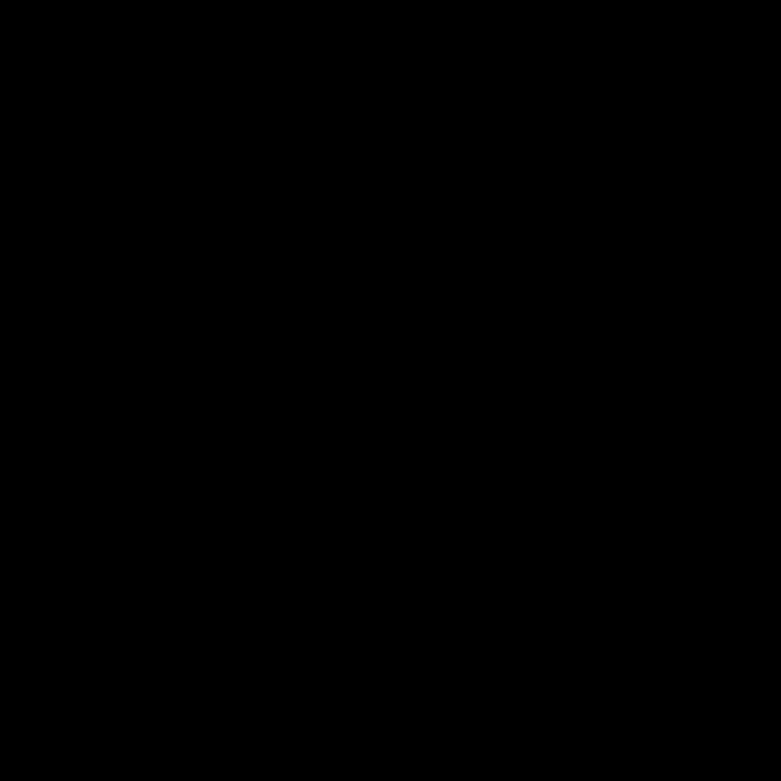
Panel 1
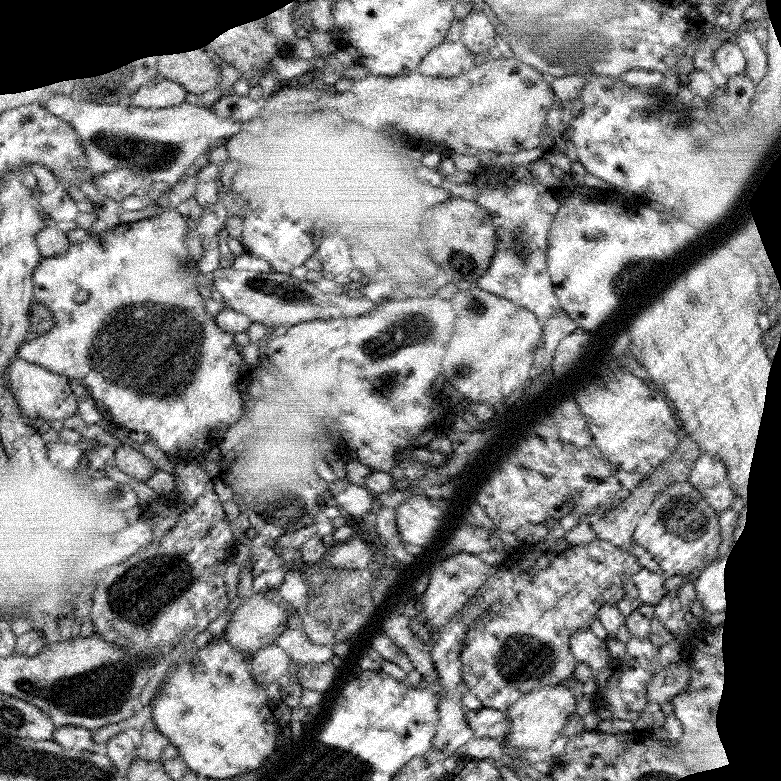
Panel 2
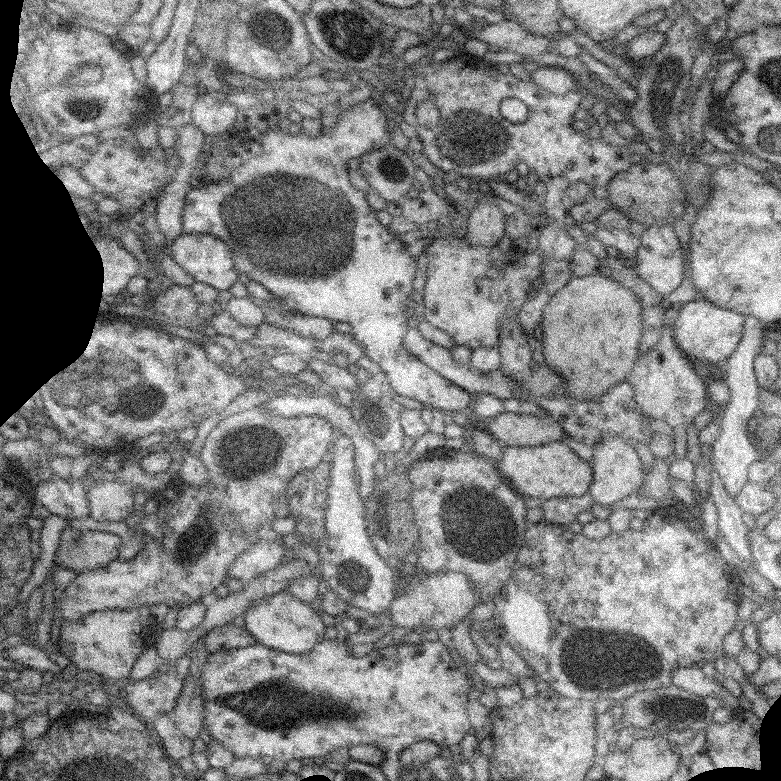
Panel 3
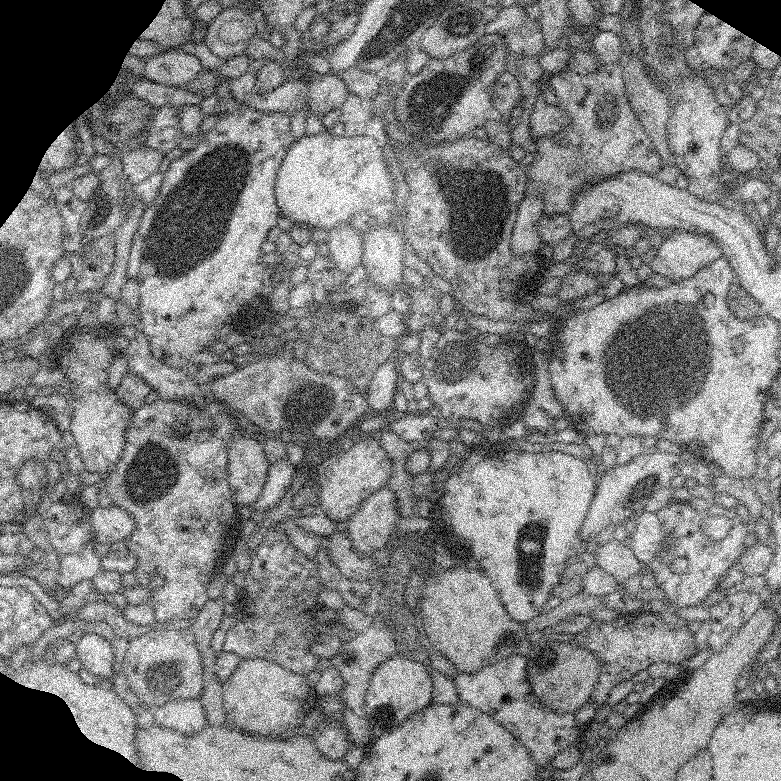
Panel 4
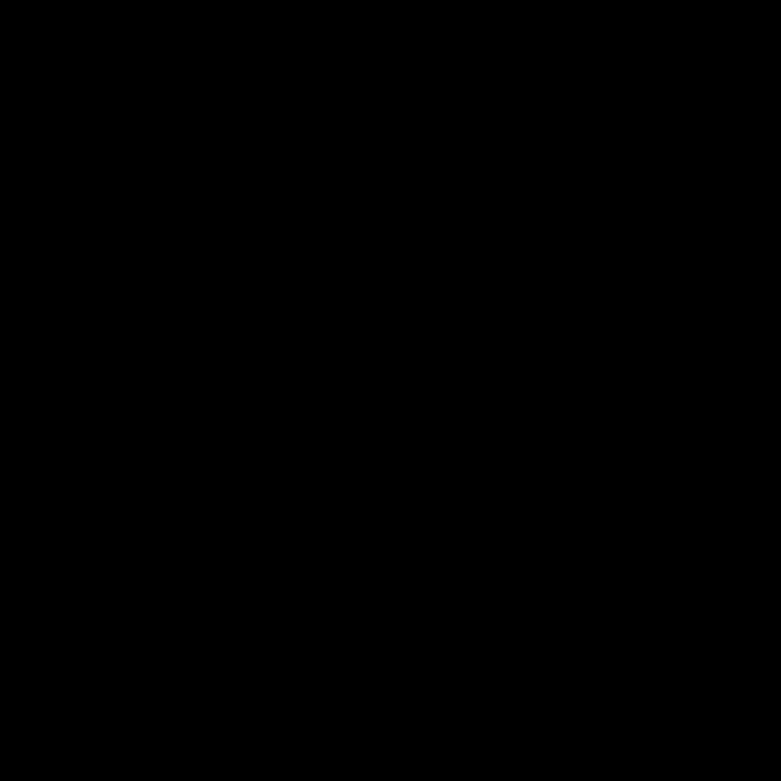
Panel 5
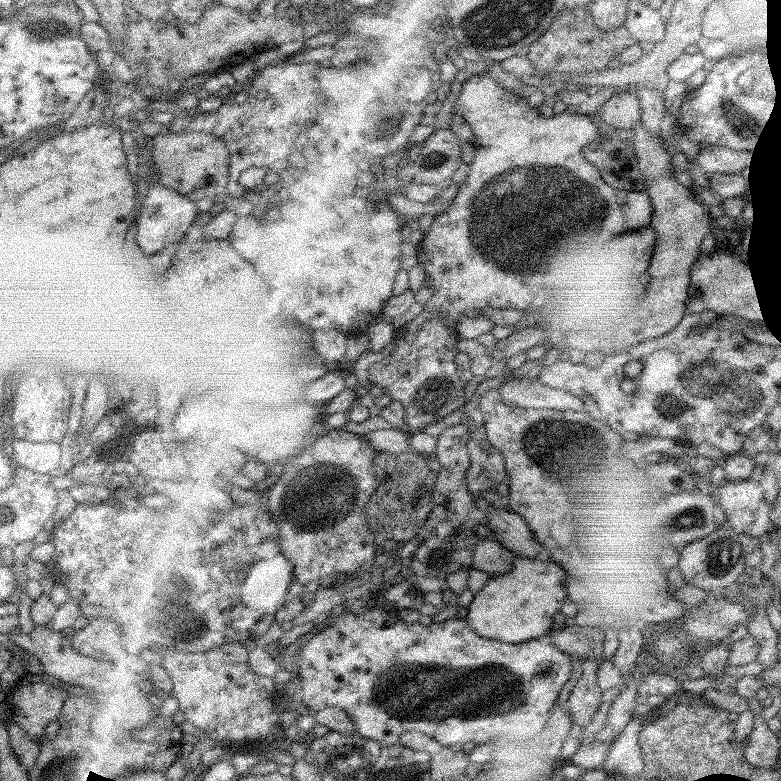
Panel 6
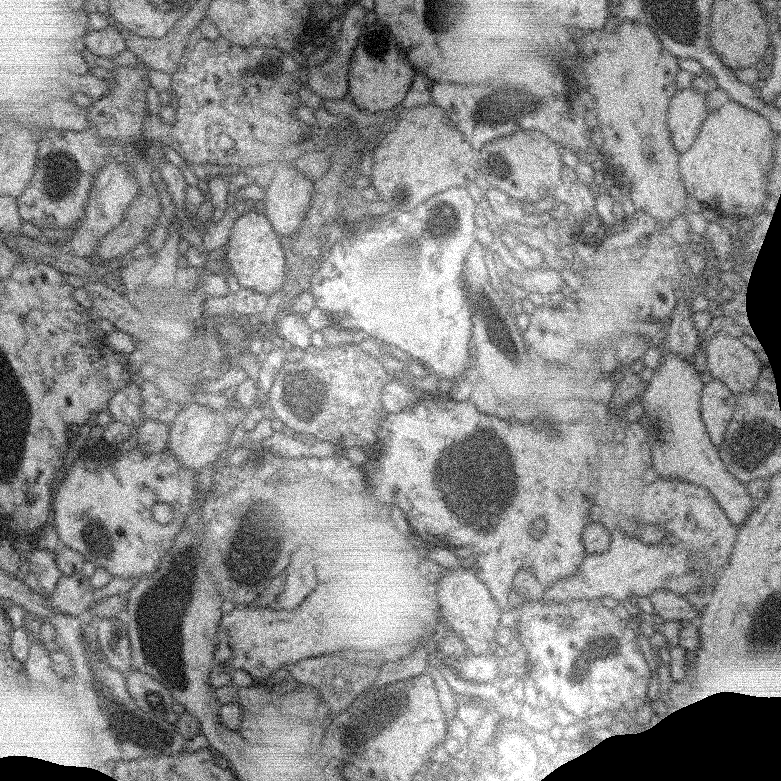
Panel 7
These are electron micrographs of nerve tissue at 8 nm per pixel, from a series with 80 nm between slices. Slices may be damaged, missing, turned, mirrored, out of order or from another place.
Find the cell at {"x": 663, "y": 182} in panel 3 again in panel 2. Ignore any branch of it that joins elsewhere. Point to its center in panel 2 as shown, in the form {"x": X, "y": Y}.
{"x": 457, "y": 235}

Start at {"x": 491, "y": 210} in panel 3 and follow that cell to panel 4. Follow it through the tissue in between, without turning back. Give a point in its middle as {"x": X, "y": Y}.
{"x": 618, "y": 560}

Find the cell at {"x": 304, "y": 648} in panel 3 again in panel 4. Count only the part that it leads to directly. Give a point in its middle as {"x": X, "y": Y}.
{"x": 324, "y": 179}

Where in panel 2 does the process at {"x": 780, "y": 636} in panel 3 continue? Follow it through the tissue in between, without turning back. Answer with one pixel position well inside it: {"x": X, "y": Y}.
{"x": 714, "y": 586}

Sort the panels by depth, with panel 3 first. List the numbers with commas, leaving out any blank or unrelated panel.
3, 6, 4, 2, 7

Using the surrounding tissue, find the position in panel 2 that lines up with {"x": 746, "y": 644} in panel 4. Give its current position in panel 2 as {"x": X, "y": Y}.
{"x": 313, "y": 103}

